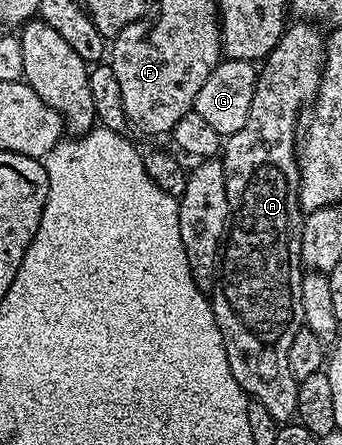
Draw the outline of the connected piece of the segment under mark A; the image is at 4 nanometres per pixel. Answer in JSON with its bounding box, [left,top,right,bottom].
[210,20,326,424]

